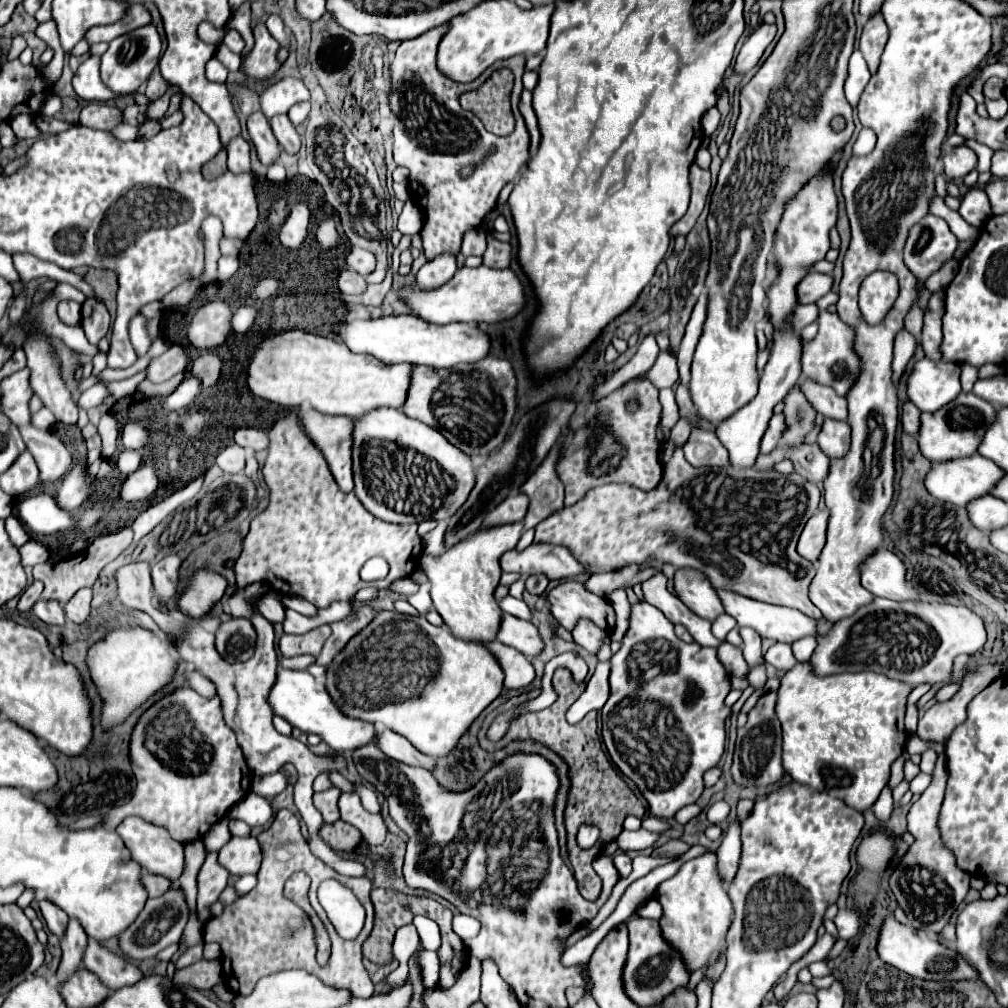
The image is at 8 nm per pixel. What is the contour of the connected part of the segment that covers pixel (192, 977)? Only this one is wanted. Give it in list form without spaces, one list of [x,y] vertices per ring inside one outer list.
[[[199,960],[191,966],[175,970],[173,982],[183,986],[193,986],[197,990],[209,990],[215,984],[223,982],[223,966],[219,960],[213,960],[213,962]]]

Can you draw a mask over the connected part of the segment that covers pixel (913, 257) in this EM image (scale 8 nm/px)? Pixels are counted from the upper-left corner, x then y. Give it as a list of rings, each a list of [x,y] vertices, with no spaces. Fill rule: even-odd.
[[[927,214],[909,230],[903,260],[905,266],[925,282],[943,262],[953,258],[955,248],[957,238],[951,234],[947,222]]]

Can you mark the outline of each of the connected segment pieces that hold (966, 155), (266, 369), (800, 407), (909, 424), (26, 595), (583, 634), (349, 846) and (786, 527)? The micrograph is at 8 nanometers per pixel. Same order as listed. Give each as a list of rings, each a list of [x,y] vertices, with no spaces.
[[[961,144],[961,146],[955,146],[951,150],[951,154],[947,154],[943,158],[943,162],[945,162],[947,178],[955,180],[955,178],[967,176],[977,166],[977,154],[971,148],[967,148],[965,144]]]
[[[287,330],[263,338],[245,370],[251,394],[279,406],[309,406],[331,416],[359,416],[367,410],[403,406],[409,364],[385,364],[367,354],[351,354],[341,342],[305,330]]]
[[[791,390],[785,398],[783,414],[787,418],[787,432],[783,434],[781,442],[799,446],[813,426],[815,410],[811,410],[811,404],[807,398],[803,398],[803,394],[799,394],[799,390]]]
[[[911,402],[903,404],[903,412],[901,412],[903,432],[915,436],[915,430],[919,430],[919,414],[921,414],[921,410],[915,404],[911,404]]]
[[[35,580],[35,582],[33,582],[31,586],[27,586],[27,590],[21,594],[19,604],[17,604],[17,610],[19,610],[19,612],[29,612],[31,606],[39,600],[41,592],[43,592],[43,582]]]
[[[581,618],[581,620],[575,624],[575,628],[573,628],[573,640],[575,640],[575,644],[583,646],[583,648],[589,650],[591,654],[595,654],[595,652],[599,650],[603,636],[607,636],[607,632],[601,630],[601,628],[599,628],[597,624],[593,624],[591,620],[585,620],[585,618]]]
[[[343,820],[321,824],[319,836],[337,852],[353,852],[353,848],[357,848],[357,844],[361,842],[361,832]]]
[[[675,448],[665,472],[663,482],[649,492],[629,484],[605,484],[589,490],[583,502],[567,506],[539,522],[535,528],[535,542],[567,546],[581,562],[591,562],[591,566],[615,566],[615,570],[627,564],[645,562],[647,558],[657,558],[675,568],[703,572],[715,588],[731,590],[767,604],[795,608],[811,618],[823,616],[807,598],[815,566],[799,558],[795,550],[803,522],[807,520],[807,510],[799,512],[795,508],[819,504],[819,490],[815,484],[799,478],[799,474],[779,474],[775,470],[741,470],[733,466],[695,468],[685,460],[681,448]]]

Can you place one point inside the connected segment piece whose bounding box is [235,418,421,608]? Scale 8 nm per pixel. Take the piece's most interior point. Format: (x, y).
(314, 539)

